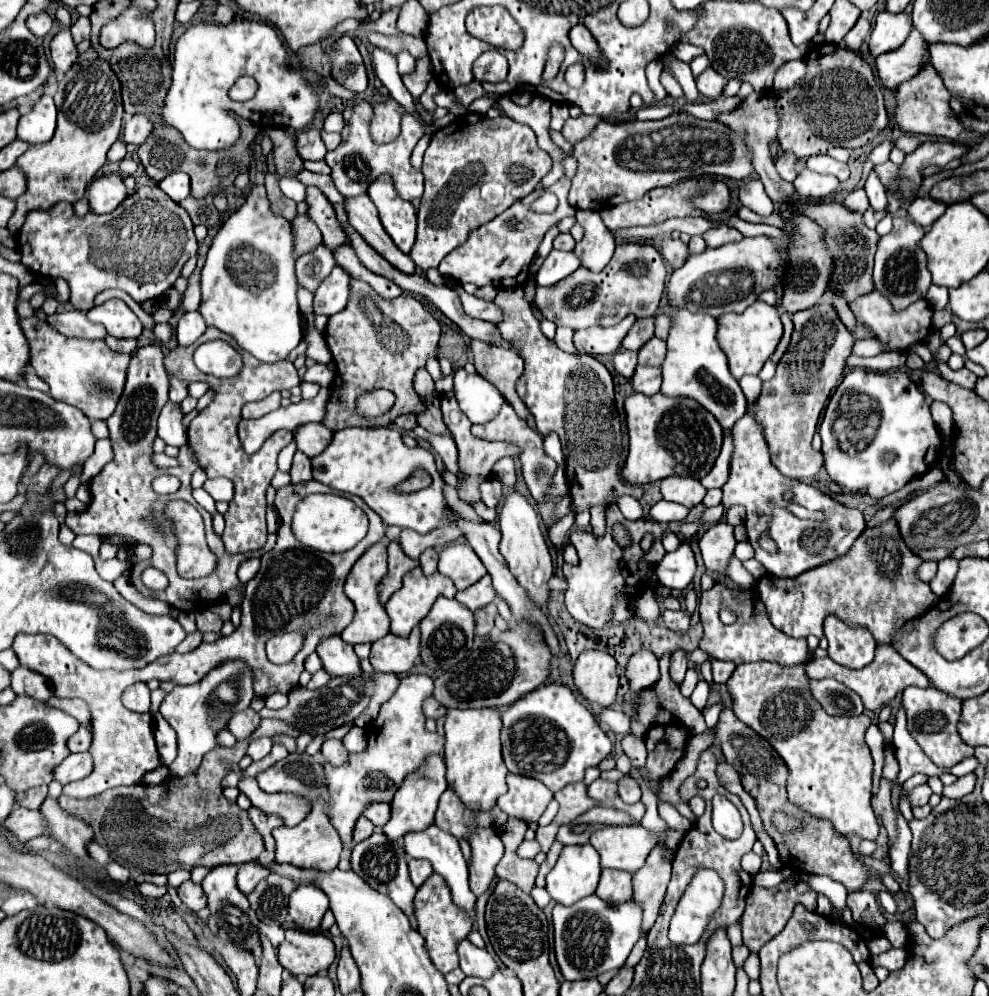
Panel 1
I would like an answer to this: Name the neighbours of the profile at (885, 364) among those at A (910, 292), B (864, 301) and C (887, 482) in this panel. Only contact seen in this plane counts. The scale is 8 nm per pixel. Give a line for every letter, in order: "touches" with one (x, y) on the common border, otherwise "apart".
A: apart
B: touches (897, 350)
C: touches (878, 371)

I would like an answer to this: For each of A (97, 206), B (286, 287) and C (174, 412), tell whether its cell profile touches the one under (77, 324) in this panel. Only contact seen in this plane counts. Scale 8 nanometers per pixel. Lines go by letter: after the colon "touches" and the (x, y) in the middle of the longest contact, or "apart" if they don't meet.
A: apart
B: apart
C: apart

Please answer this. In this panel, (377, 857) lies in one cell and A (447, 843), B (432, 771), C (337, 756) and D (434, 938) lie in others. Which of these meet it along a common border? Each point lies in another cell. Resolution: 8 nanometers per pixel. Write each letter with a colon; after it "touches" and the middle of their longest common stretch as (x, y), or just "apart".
A: touches (405, 852)
B: touches (387, 836)
C: apart
D: touches (414, 910)

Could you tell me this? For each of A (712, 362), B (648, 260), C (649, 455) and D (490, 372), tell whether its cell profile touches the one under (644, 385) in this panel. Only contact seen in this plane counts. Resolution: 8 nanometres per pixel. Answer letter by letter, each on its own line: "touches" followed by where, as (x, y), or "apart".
A: touches (662, 378)
B: apart
C: touches (647, 395)
D: apart

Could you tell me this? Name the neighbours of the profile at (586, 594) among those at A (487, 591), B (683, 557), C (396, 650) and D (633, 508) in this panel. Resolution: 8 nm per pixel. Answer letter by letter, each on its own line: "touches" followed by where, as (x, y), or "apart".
A: apart
B: touches (661, 560)
C: apart
D: touches (625, 517)

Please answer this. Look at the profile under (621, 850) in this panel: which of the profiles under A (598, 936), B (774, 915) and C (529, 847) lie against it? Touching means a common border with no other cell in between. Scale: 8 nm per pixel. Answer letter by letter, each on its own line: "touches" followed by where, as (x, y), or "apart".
A: apart
B: apart
C: apart

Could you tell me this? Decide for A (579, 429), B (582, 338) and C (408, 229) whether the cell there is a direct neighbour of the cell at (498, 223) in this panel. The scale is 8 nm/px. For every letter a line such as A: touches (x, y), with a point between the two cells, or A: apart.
A: touches (511, 287)
B: apart
C: apart

